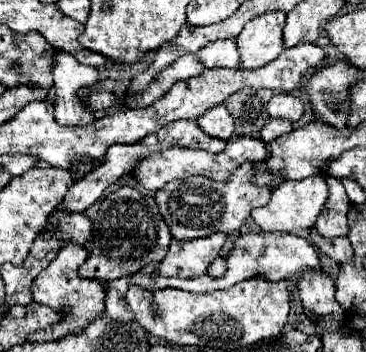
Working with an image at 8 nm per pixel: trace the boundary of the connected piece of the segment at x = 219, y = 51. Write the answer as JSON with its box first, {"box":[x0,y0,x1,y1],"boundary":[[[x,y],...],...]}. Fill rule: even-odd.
{"box":[198,39,238,69],"boundary":[[[216,39],[198,51],[198,61],[210,67],[232,67],[238,69],[238,41],[236,39]]]}

